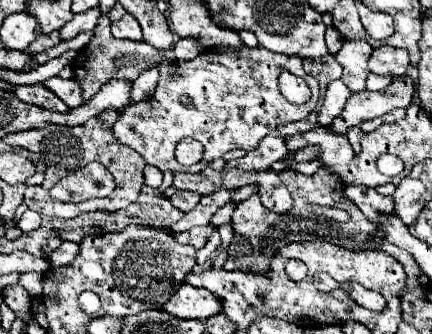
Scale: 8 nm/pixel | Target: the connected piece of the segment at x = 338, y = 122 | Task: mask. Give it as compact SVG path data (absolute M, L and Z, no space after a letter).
M409 75L403 79L395 79L385 91L359 91L347 99L347 105L339 117L327 127L333 133L345 135L349 127L361 125L369 117L385 115L397 107L407 107L413 101L413 81Z

